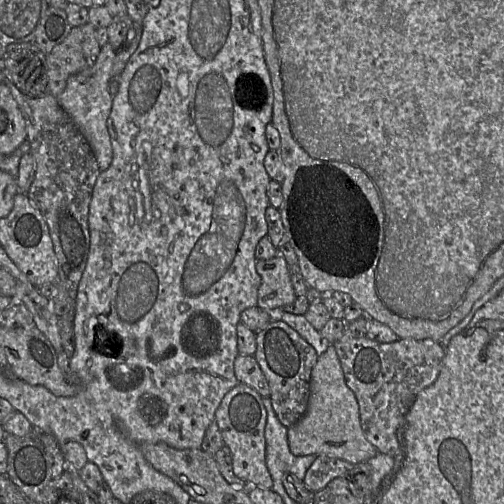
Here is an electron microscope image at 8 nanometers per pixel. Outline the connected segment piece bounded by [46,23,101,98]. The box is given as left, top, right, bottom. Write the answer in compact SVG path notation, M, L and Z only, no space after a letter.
M89 23L73 27L63 42L56 45L47 55L49 94L57 98L65 90L68 79L94 65L100 45L96 40L96 29Z

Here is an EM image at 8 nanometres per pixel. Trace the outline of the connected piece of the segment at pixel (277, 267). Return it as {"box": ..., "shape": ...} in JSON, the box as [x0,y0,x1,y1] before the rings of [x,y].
{"box":[255,254,295,313],"shape":[[[282,254],[271,259],[256,259],[255,268],[260,275],[257,306],[268,313],[279,313],[284,306],[295,301],[288,265]]]}

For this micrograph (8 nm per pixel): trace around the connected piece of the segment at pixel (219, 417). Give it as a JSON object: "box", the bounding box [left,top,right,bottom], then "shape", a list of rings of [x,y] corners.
{"box":[215,383,273,490],"shape":[[[241,383],[224,396],[215,413],[215,423],[232,455],[235,475],[252,487],[270,490],[273,479],[266,464],[266,422],[267,412],[263,398],[257,391]]]}

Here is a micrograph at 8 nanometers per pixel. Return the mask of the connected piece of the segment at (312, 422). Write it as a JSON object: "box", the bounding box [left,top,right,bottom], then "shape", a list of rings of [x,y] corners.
{"box":[287,344,379,465],"shape":[[[332,344],[318,356],[311,372],[308,408],[302,418],[288,428],[287,440],[290,452],[295,456],[327,456],[353,465],[368,462],[379,453],[364,435],[356,396],[345,382],[340,360]]]}

